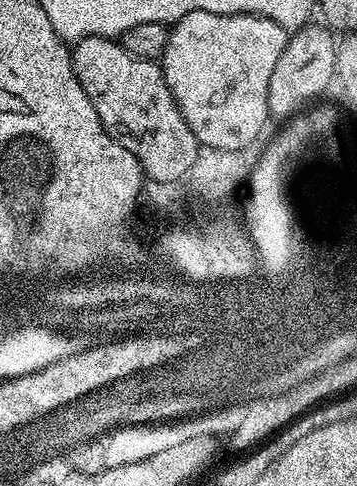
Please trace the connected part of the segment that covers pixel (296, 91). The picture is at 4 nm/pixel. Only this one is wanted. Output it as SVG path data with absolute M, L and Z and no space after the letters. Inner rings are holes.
M306 26L304 29L296 30L285 45L283 55L275 65L268 84L268 109L272 118L279 121L286 120L299 113L308 106L315 97L321 97L330 82L330 71L334 65L336 53L336 40L331 39L332 32L324 26Z

